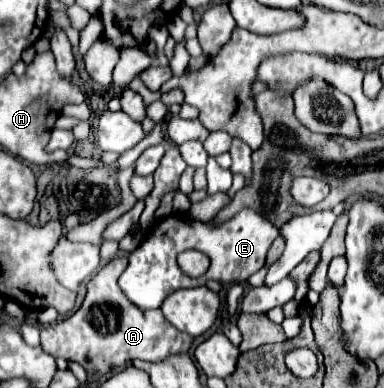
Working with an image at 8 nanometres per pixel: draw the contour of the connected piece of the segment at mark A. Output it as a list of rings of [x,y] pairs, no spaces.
[[[126,256],[110,260],[90,282],[88,294],[82,306],[66,320],[42,326],[40,344],[52,356],[62,356],[72,362],[80,362],[88,372],[102,368],[102,364],[114,364],[116,368],[130,366],[132,360],[140,358],[146,362],[160,362],[174,354],[186,354],[192,346],[192,338],[186,332],[178,332],[166,324],[160,310],[142,312],[126,300],[118,288],[118,276],[126,268]]]

